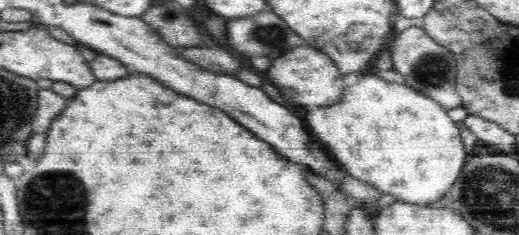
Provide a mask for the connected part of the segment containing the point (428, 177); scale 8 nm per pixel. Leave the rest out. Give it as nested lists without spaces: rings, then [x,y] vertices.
[[[361,75],[357,82],[344,89],[341,99],[325,107],[315,106],[305,115],[307,130],[317,138],[324,150],[347,175],[352,175],[365,184],[391,194],[397,202],[427,206],[440,201],[459,177],[469,159],[459,135],[460,131],[442,105],[421,95],[409,86],[387,82],[377,75]]]

